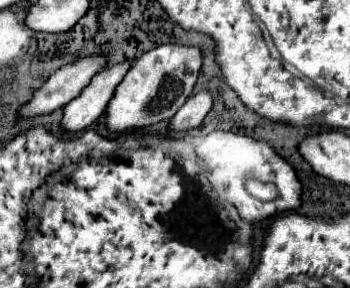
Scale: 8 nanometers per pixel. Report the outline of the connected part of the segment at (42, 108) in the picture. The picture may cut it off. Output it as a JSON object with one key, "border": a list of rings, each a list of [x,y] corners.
{"border":[[[91,55],[79,59],[77,63],[61,67],[43,83],[39,91],[35,91],[33,99],[19,109],[19,117],[31,119],[61,109],[71,99],[75,99],[83,87],[89,85],[91,77],[101,71],[103,65],[105,59],[101,55]]]}

